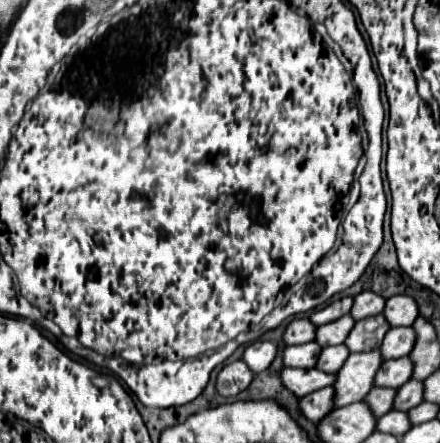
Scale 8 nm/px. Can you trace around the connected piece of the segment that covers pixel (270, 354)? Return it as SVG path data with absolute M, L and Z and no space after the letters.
M255 341L255 343L251 343L245 349L243 361L255 373L261 373L261 371L265 371L273 363L275 355L277 355L277 343L271 343L271 341Z

